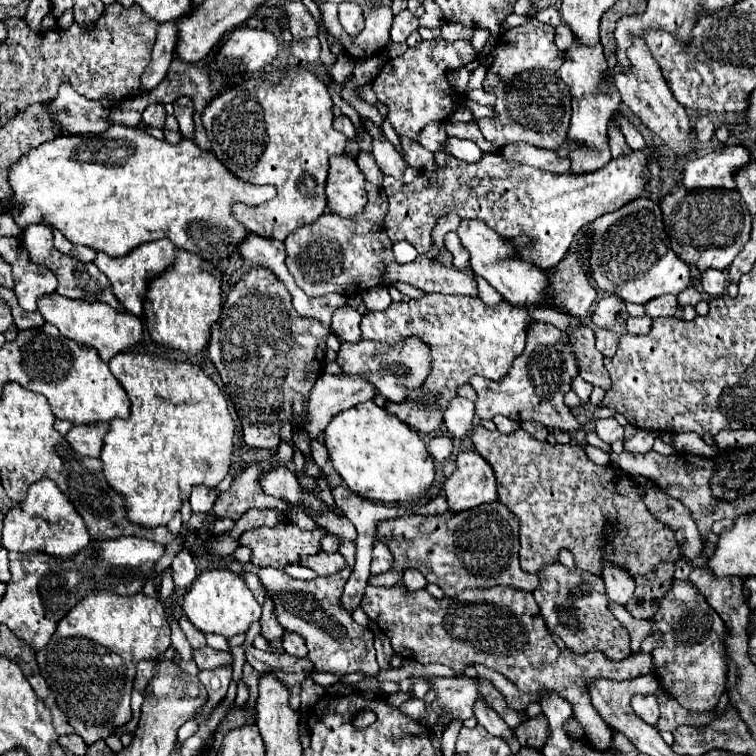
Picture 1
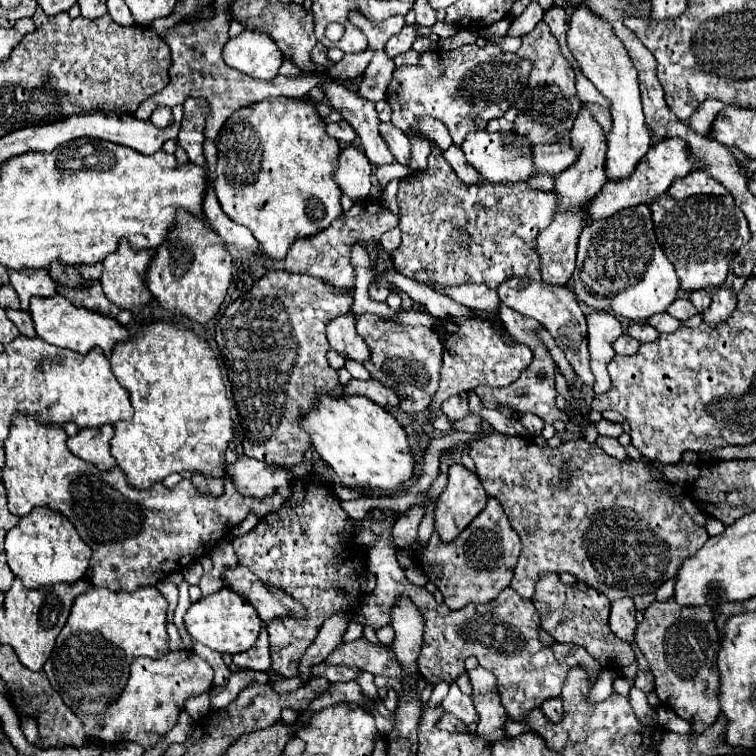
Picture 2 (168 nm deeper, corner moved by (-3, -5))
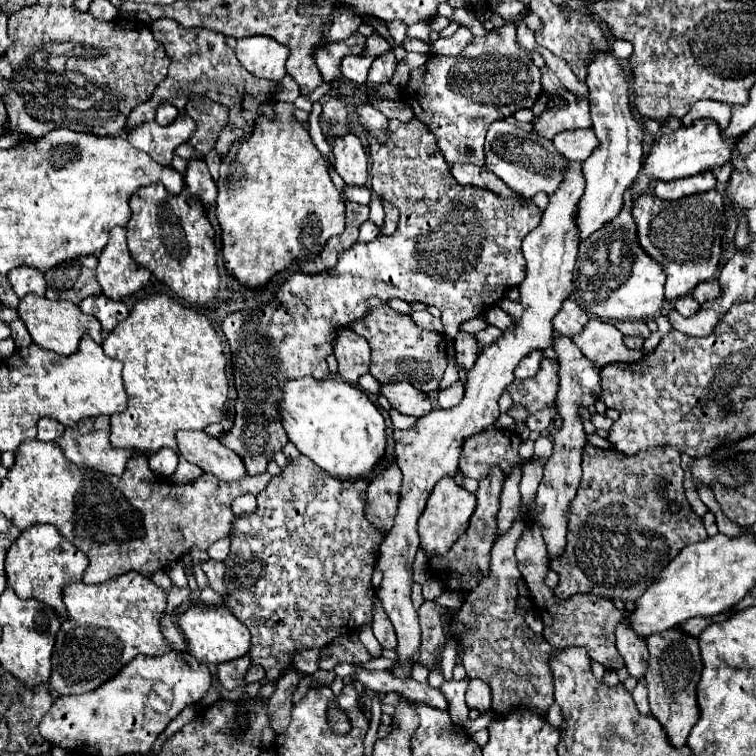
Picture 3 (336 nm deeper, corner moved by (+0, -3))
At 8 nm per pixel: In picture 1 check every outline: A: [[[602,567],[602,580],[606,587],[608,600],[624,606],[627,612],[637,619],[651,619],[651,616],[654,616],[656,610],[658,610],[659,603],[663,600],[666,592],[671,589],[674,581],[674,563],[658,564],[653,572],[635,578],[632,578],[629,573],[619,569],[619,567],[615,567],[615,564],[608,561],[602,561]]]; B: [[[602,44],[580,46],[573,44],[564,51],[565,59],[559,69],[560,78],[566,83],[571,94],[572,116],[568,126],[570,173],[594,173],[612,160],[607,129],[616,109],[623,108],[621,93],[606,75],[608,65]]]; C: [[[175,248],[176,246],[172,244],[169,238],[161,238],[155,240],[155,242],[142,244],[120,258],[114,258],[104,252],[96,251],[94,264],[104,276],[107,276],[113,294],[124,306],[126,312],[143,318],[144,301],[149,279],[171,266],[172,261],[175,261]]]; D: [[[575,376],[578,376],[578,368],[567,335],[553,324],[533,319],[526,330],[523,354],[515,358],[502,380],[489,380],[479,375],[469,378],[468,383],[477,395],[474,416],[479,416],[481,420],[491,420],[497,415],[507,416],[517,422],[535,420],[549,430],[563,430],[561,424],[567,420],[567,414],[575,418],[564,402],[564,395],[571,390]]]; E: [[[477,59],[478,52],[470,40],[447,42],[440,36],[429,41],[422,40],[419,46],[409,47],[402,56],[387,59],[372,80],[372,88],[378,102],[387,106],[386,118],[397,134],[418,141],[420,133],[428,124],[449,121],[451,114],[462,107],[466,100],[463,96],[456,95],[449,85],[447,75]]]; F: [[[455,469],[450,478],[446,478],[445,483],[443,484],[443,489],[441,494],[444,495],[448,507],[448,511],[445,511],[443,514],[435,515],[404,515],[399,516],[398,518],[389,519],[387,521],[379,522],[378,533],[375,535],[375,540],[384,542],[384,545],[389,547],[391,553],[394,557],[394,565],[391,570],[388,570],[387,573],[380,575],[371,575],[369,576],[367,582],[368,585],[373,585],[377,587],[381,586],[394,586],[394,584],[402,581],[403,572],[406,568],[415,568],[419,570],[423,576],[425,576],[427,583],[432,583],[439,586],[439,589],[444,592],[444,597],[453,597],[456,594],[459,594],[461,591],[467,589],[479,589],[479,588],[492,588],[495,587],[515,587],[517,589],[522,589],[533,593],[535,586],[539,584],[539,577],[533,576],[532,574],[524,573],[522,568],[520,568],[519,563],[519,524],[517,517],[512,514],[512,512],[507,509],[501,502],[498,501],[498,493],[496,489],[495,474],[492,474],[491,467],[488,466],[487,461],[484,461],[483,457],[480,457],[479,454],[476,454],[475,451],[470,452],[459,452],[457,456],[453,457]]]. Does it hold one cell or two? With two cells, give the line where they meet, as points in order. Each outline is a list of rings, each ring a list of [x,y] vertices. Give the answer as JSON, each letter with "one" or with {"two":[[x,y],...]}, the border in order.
{"A":{"two":[[634,578],[635,587],[632,596],[624,606]]},"B":"one","C":"one","D":"one","E":"one","F":{"two":[[497,501],[480,503],[457,513],[447,511]]}}

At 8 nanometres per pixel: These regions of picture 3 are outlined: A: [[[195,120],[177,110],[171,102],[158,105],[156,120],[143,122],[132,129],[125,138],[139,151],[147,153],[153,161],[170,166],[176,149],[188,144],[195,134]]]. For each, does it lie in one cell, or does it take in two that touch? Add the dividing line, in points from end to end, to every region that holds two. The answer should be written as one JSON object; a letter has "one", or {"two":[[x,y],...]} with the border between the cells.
{"A":{"two":[[180,112],[166,125],[161,125],[155,120]]}}

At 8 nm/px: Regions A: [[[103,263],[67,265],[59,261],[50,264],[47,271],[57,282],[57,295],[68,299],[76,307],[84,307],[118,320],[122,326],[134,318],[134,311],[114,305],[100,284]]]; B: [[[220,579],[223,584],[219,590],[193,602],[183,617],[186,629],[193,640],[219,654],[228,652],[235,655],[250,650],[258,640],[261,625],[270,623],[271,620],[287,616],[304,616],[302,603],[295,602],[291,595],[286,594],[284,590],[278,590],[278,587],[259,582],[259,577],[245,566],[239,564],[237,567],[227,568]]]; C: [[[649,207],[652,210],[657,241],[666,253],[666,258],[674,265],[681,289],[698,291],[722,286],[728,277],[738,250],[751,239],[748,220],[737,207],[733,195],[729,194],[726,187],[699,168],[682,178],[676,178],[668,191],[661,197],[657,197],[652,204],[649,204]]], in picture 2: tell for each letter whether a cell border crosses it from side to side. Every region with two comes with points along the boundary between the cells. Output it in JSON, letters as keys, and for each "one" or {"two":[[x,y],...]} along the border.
{"A":{"two":[[99,280],[86,279],[78,286],[57,284]]},"B":{"two":[[223,584],[248,602],[263,623]]},"C":{"two":[[666,192],[679,199],[699,193],[728,194]]}}

